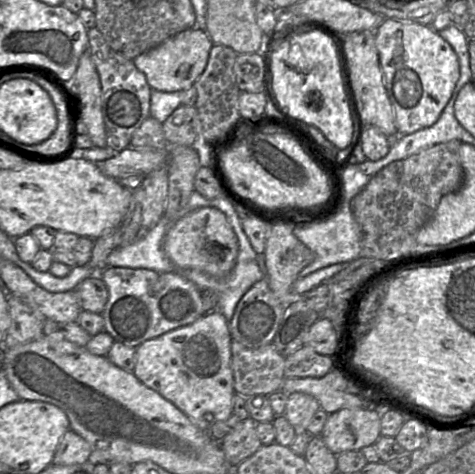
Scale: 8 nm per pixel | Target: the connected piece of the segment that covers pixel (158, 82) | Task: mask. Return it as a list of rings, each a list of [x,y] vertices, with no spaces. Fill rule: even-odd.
[[[198,28],[184,30],[133,59],[134,65],[145,75],[151,89],[177,92],[194,85],[206,68],[214,43],[206,31]]]

